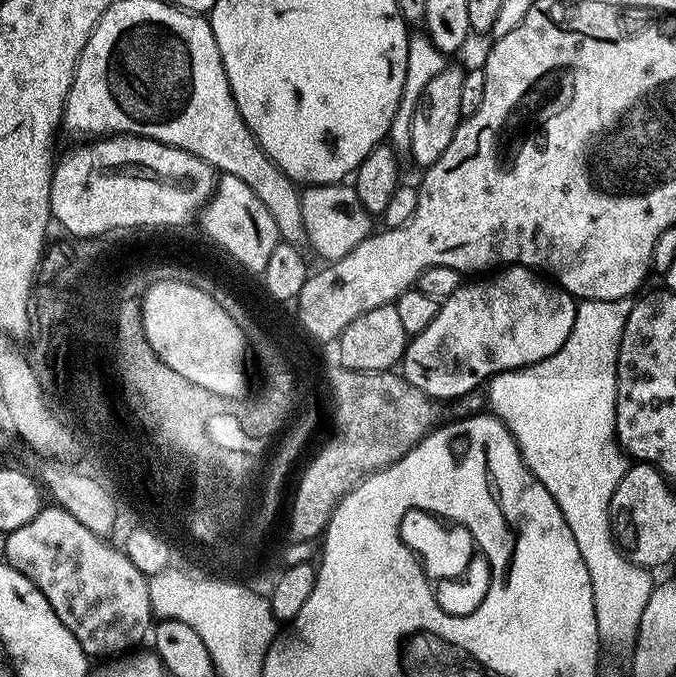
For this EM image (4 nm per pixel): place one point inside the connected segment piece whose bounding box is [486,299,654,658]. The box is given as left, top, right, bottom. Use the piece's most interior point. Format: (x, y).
(561, 411)

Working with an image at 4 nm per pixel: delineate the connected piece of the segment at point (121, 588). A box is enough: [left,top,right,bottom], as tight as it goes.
[3,506,154,658]

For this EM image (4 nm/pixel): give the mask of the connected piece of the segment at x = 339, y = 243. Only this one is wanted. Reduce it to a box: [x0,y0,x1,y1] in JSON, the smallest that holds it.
[300,183,374,262]

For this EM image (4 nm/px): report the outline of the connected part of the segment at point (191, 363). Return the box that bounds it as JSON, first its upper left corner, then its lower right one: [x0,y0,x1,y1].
[142,281,248,397]

